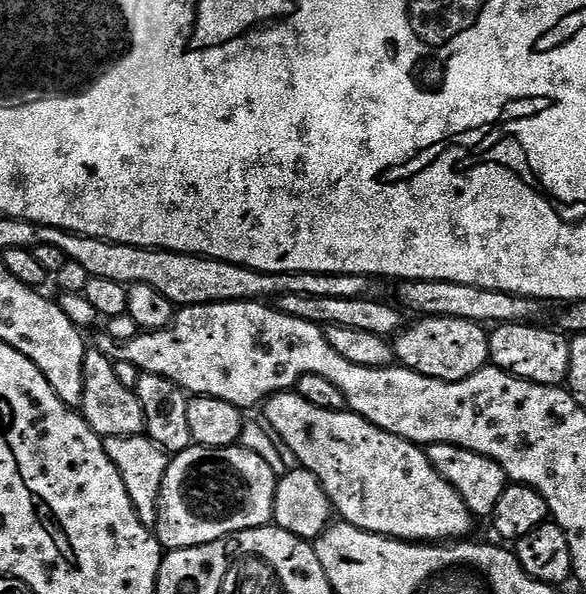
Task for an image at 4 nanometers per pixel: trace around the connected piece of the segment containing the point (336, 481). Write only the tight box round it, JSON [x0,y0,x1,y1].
[263,392,473,544]

